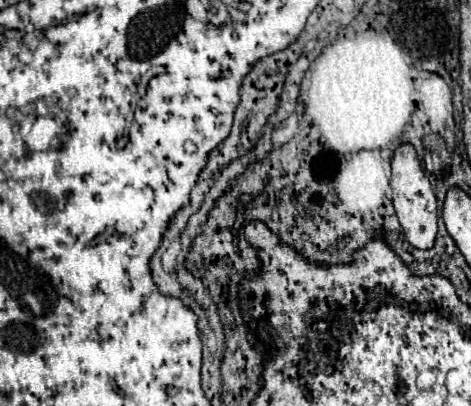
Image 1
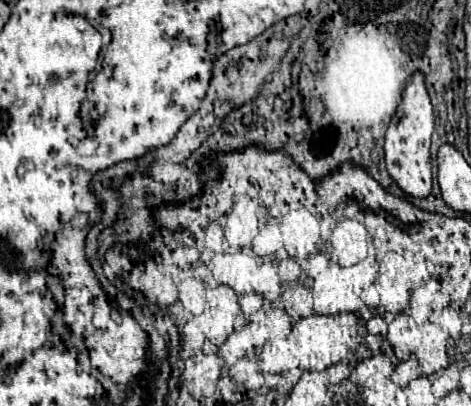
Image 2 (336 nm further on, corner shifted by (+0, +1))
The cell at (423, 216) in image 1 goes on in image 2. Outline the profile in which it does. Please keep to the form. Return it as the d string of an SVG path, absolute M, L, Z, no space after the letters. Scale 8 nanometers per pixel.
M416 72L404 90L402 104L398 106L384 142L386 168L392 180L402 188L404 194L412 198L428 198L432 192L432 160L430 160L430 136L434 130L434 112L424 88L424 78Z

